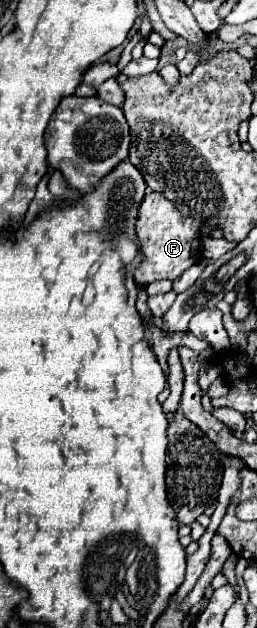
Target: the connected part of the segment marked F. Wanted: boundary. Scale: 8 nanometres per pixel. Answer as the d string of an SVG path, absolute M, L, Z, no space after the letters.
M148 193L140 205L140 215L138 215L138 245L144 253L144 261L140 263L140 267L134 271L134 279L138 285L146 287L158 279L170 279L174 281L182 271L186 271L190 265L198 263L202 259L202 241L200 241L200 223L196 223L190 217L182 217L182 213L166 199L162 197L162 193Z

